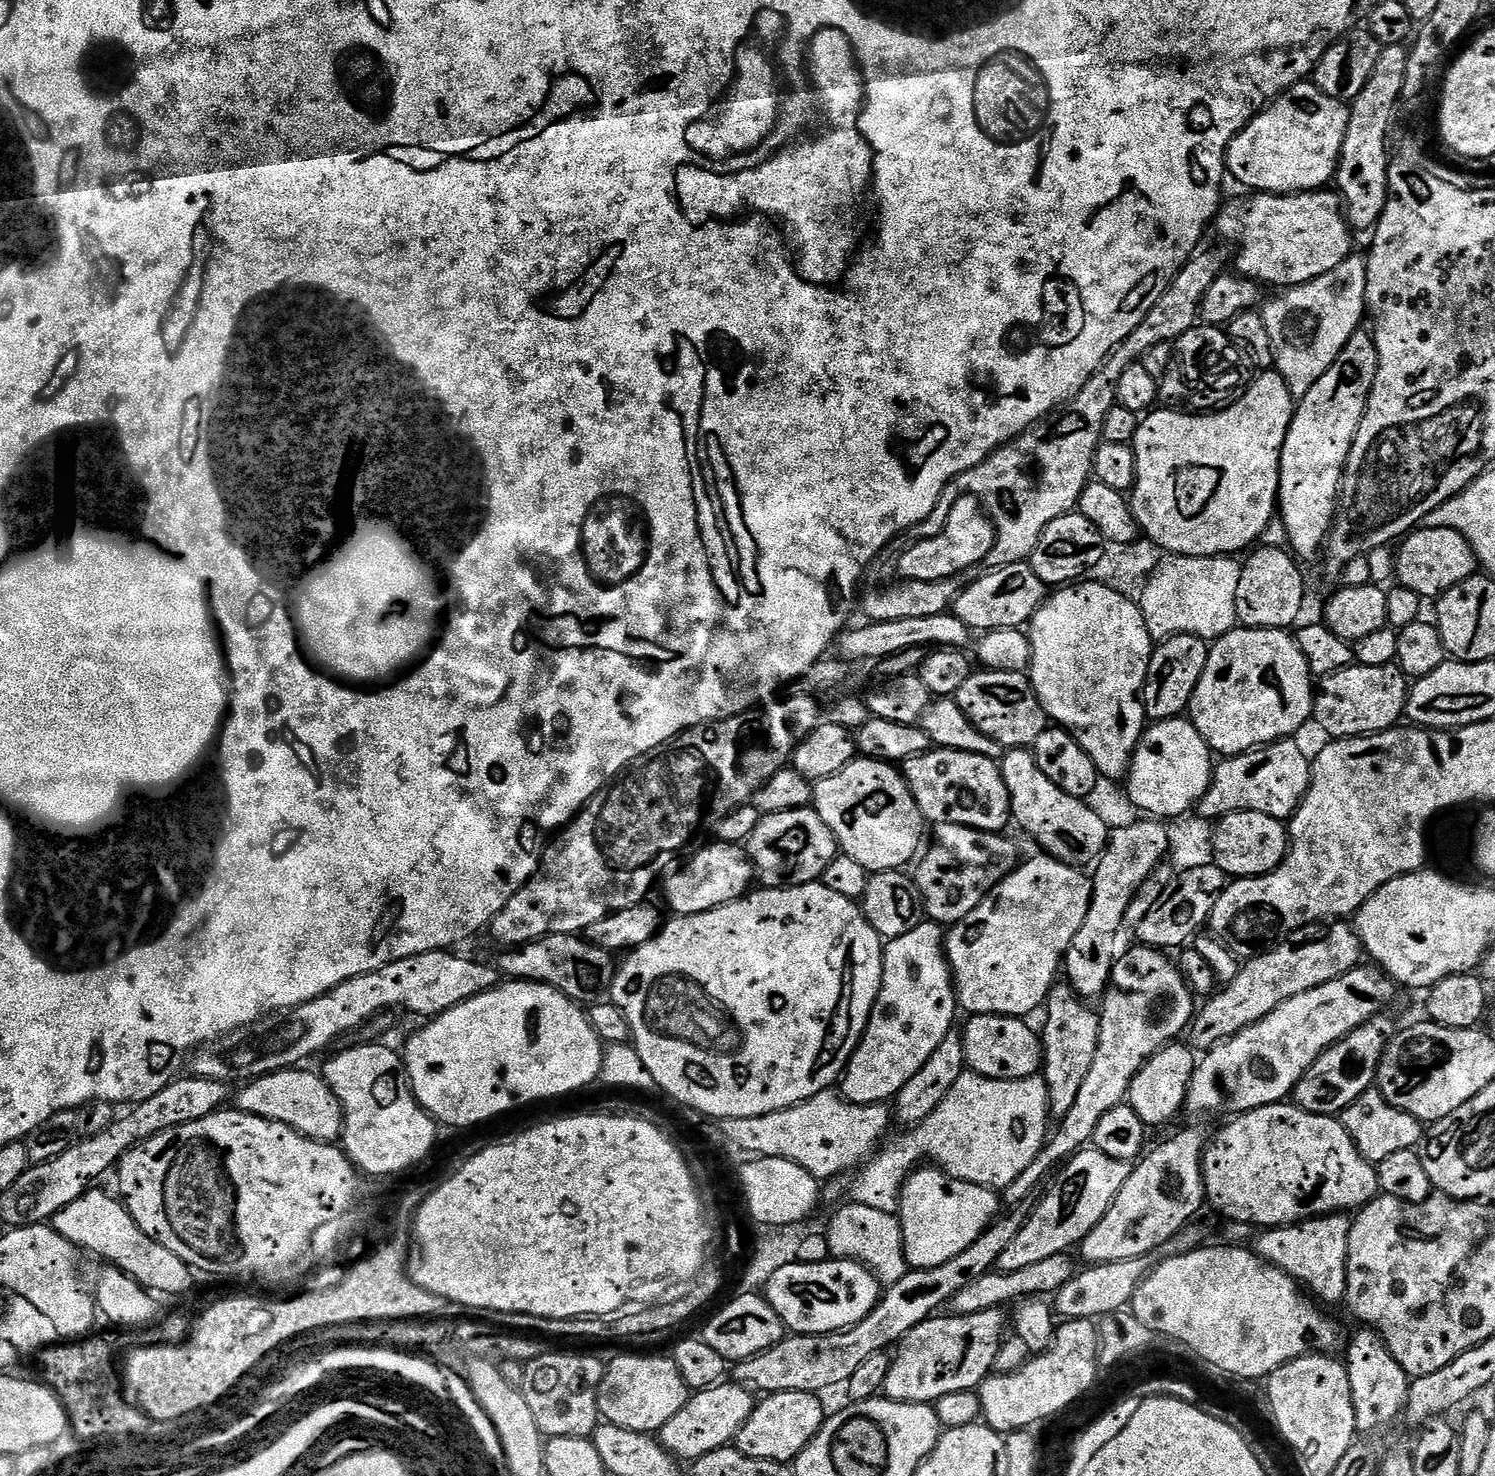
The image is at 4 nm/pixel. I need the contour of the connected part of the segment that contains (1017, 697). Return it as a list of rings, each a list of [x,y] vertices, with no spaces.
[[[973,671],[954,695],[956,704],[994,742],[998,742],[1006,750],[1028,748],[1042,734],[1050,721],[1044,712],[1038,694],[1032,689],[1031,679],[1023,672],[990,672]]]

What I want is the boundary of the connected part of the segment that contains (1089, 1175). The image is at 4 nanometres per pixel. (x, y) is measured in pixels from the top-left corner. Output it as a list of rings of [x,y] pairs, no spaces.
[[[1094,1146],[1077,1152],[1059,1169],[1055,1177],[1056,1185],[1041,1198],[1040,1205],[1030,1212],[1026,1226],[1018,1230],[1014,1242],[1002,1250],[999,1271],[1022,1270],[1026,1266],[1034,1266],[1034,1262],[1054,1258],[1054,1254],[1065,1254],[1075,1249],[1086,1238],[1086,1234],[1090,1234],[1090,1230],[1102,1222],[1106,1210],[1110,1210],[1118,1190],[1122,1190],[1132,1170],[1133,1165],[1129,1161],[1112,1160]]]

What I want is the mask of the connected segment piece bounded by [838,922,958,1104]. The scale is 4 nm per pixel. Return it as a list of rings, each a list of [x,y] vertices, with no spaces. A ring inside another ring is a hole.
[[[921,922],[906,934],[888,940],[884,944],[884,969],[880,992],[876,995],[876,1004],[868,1019],[868,1025],[860,1044],[848,1060],[838,1088],[849,1104],[884,1104],[891,1101],[926,1066],[926,1058],[938,1050],[938,1042],[953,1031],[958,1013],[956,989],[952,979],[952,970],[948,967],[946,951],[946,932],[935,922]]]

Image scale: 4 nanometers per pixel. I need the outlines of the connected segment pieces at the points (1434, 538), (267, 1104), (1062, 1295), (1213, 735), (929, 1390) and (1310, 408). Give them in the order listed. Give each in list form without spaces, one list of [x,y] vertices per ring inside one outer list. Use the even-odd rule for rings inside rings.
[[[1417,527],[1411,534],[1403,537],[1399,545],[1400,553],[1394,556],[1394,576],[1399,587],[1417,592],[1421,598],[1438,598],[1446,590],[1458,586],[1477,571],[1478,561],[1470,542],[1462,538],[1456,528]]]
[[[304,1070],[271,1072],[268,1076],[245,1083],[241,1087],[244,1089],[240,1092],[239,1111],[282,1122],[311,1140],[339,1141],[344,1130],[344,1107],[332,1093],[332,1087],[324,1081],[323,1075],[300,1071]]]
[[[1139,1256],[1125,1260],[1107,1260],[1104,1264],[1085,1267],[1085,1272],[1077,1271],[1070,1282],[1063,1284],[1054,1293],[1054,1312],[1064,1320],[1090,1320],[1125,1311],[1131,1305],[1140,1283],[1154,1267],[1152,1256]]]
[[[1237,626],[1209,647],[1206,670],[1202,670],[1202,678],[1198,678],[1187,715],[1213,753],[1227,758],[1273,744],[1276,740],[1295,737],[1295,732],[1312,720],[1313,699],[1312,671],[1308,669],[1306,658],[1302,658],[1302,650],[1295,639],[1285,629]]]
[[[1000,1308],[982,1310],[978,1314],[957,1316],[955,1314],[936,1314],[930,1320],[923,1320],[914,1330],[905,1334],[891,1357],[892,1365],[886,1374],[882,1392],[887,1399],[897,1400],[903,1404],[935,1405],[937,1400],[946,1398],[946,1394],[971,1392],[993,1375],[994,1358],[998,1358],[1000,1343],[1004,1341],[1004,1316]]]
[[[1371,331],[1355,332],[1346,342],[1342,354],[1310,386],[1310,394],[1299,397],[1280,455],[1280,491],[1278,518],[1286,526],[1286,544],[1301,561],[1321,555],[1332,531],[1340,499],[1340,485],[1344,483],[1344,467],[1354,446],[1358,426],[1378,374],[1378,346]]]

